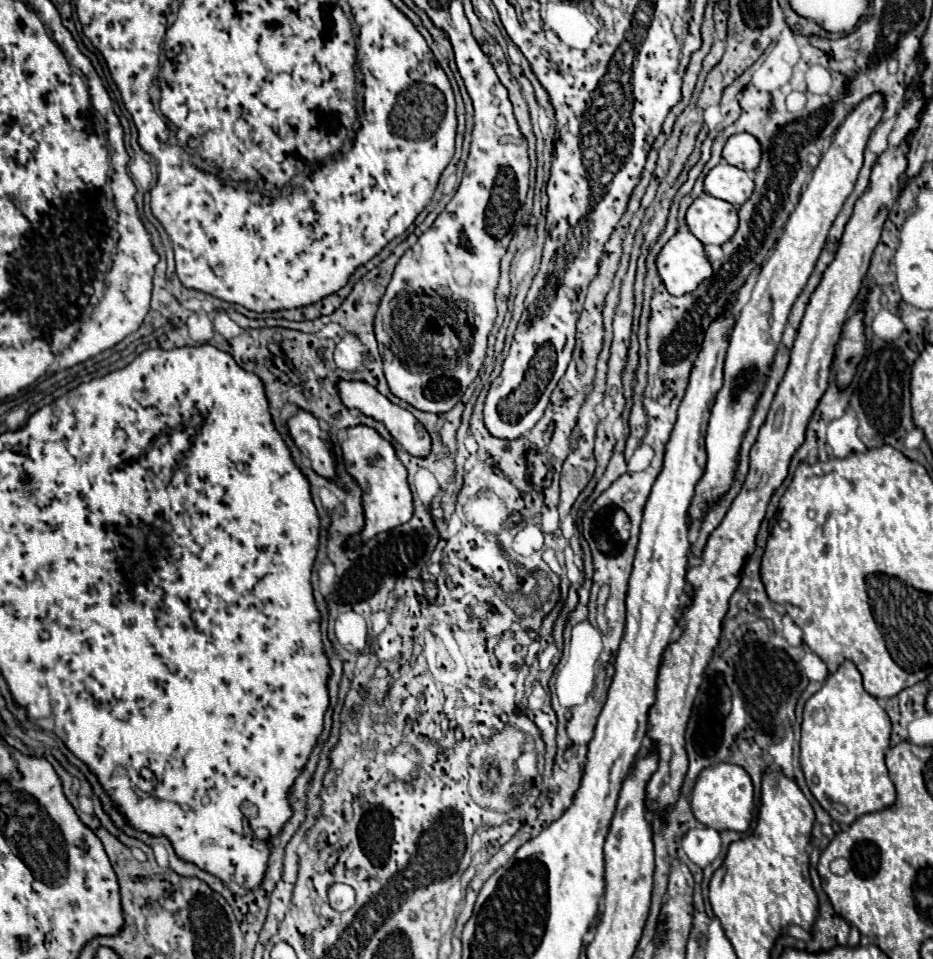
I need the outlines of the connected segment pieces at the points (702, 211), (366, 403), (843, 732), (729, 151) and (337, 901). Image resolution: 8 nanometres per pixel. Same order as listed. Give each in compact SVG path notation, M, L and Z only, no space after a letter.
M702 193L688 207L686 223L694 237L704 245L722 245L736 231L738 209L722 199Z
M338 381L336 389L338 389L338 395L340 395L344 407L348 407L348 409L358 409L360 413L364 413L364 415L368 415L368 417L372 417L372 419L384 423L384 427L388 429L388 433L390 433L410 455L416 455L416 457L428 455L428 451L430 451L430 435L428 435L428 431L424 429L424 425L422 425L410 411L406 411L406 409L402 409L402 407L390 403L376 387L368 385L366 381Z
M844 661L836 673L830 673L822 689L816 691L804 705L802 741L800 741L800 765L806 783L816 801L838 823L850 825L856 817L872 811L880 811L894 803L896 791L884 765L884 751L890 745L890 719L876 699L864 691L862 675L852 661Z
M736 133L726 141L722 159L734 167L752 173L760 163L760 143L750 133Z
M330 887L330 905L336 911L346 911L354 905L354 891L352 887Z

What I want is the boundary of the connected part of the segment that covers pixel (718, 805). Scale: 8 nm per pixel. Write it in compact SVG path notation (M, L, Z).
M718 763L702 769L702 773L696 779L696 785L692 789L692 813L694 817L704 823L706 827L712 827L716 831L732 829L732 831L746 831L750 827L752 819L752 807L754 807L754 787L750 781L750 775L732 763Z

